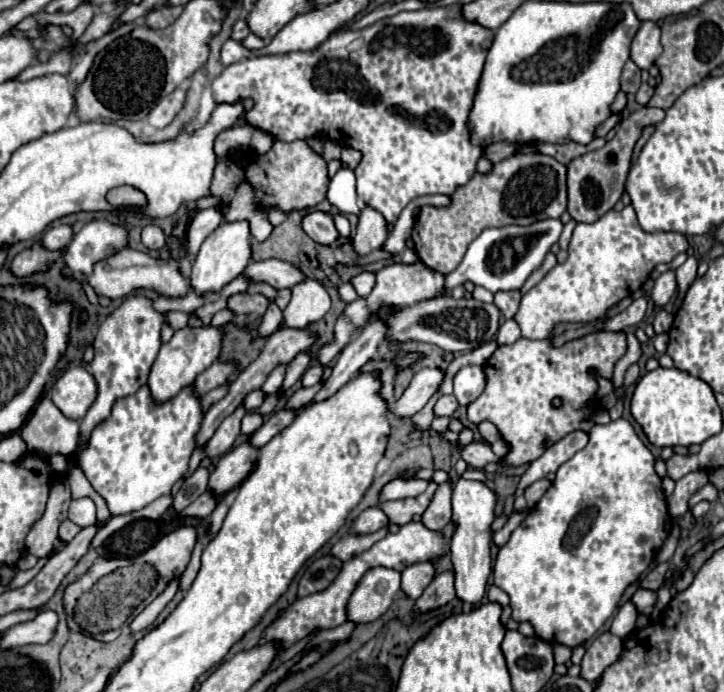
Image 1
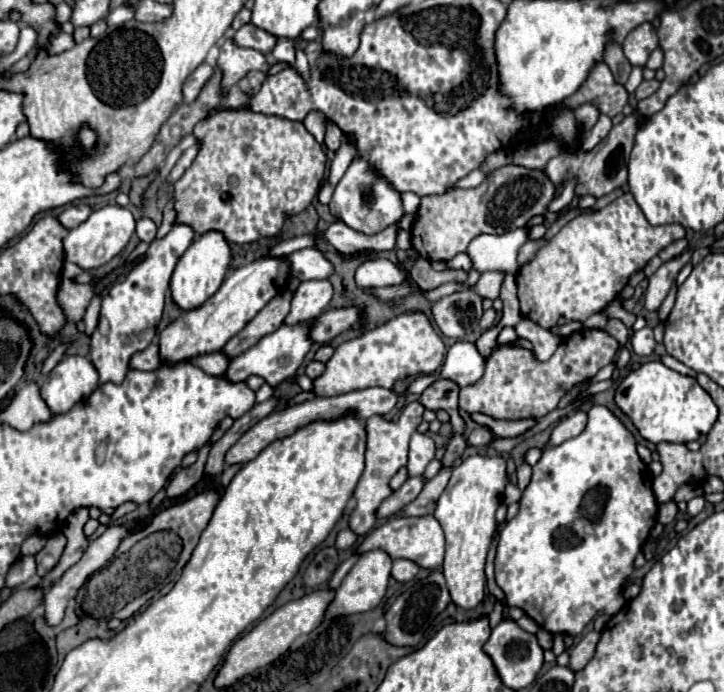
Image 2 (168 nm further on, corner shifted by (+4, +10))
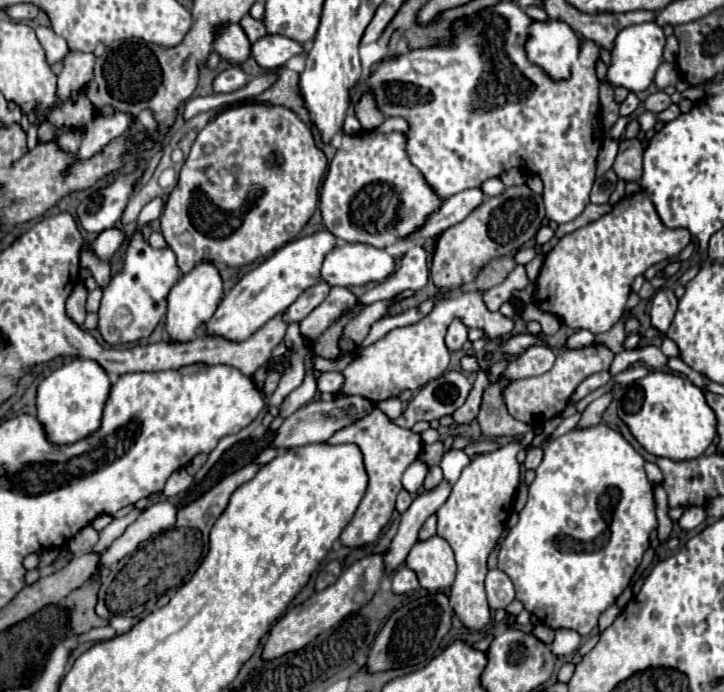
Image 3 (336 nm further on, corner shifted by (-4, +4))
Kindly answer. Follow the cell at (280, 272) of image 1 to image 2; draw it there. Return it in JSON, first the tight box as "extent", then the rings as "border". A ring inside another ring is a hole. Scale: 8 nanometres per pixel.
{"extent":[288,247,334,281],"border":[[[312,247],[312,249],[302,249],[292,255],[288,255],[292,275],[300,281],[308,279],[328,279],[334,273],[332,261],[326,257],[324,251]]]}

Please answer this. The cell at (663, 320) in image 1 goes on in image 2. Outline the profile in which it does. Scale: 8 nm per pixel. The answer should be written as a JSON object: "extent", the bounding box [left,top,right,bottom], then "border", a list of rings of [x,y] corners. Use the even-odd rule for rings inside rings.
{"extent":[630,327,656,357],"border":[[[644,327],[636,333],[632,333],[630,337],[630,345],[632,345],[632,351],[640,357],[648,357],[654,353],[654,347],[656,347],[656,341],[654,341],[654,333],[650,327]]]}

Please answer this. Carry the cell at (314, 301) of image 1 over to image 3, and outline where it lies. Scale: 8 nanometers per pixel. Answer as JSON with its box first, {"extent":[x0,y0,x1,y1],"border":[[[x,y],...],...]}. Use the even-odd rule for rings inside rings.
{"extent":[300,287,356,339],"border":[[[332,287],[324,303],[320,303],[308,317],[300,321],[300,333],[306,339],[318,339],[324,329],[334,325],[348,307],[356,303],[356,297],[346,287]]]}

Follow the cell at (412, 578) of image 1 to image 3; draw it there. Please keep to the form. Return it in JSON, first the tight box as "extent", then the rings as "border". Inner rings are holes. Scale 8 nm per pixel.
{"extent":[392,565,420,593],"border":[[[406,565],[400,567],[394,575],[392,575],[392,591],[394,593],[406,593],[406,591],[414,591],[418,589],[420,583],[418,583],[418,575],[408,569]]]}

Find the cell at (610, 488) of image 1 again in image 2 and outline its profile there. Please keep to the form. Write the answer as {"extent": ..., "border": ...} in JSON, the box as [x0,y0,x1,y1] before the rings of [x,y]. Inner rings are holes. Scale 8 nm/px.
{"extent":[494,405,658,635],"border":[[[594,405],[588,411],[588,425],[586,429],[574,437],[568,439],[560,445],[544,445],[542,447],[542,457],[540,461],[532,467],[532,479],[528,483],[528,487],[522,491],[522,499],[518,501],[520,509],[518,515],[508,521],[504,525],[504,529],[500,531],[500,539],[498,539],[498,549],[496,549],[496,559],[494,559],[494,573],[496,573],[496,585],[506,593],[506,603],[510,607],[520,607],[528,617],[532,617],[542,629],[550,631],[550,633],[566,633],[566,635],[578,635],[600,611],[606,615],[614,615],[624,607],[624,599],[622,599],[622,587],[626,583],[626,579],[630,577],[630,573],[634,571],[634,559],[642,547],[642,543],[646,541],[646,537],[650,535],[650,529],[656,523],[656,513],[658,513],[658,503],[654,499],[652,493],[652,473],[650,469],[642,463],[642,459],[636,453],[636,441],[634,437],[628,433],[628,429],[622,425],[620,419],[616,419],[606,407],[602,405]]]}

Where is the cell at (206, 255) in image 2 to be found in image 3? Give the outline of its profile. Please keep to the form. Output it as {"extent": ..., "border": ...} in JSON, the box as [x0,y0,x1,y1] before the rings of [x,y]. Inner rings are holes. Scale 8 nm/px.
{"extent":[166,261,224,341],"border":[[[200,261],[190,273],[182,275],[180,281],[172,287],[172,291],[168,295],[166,329],[170,333],[170,339],[172,341],[190,341],[190,339],[204,335],[206,323],[212,319],[222,295],[224,295],[224,283],[222,283],[222,275],[214,263]]]}

